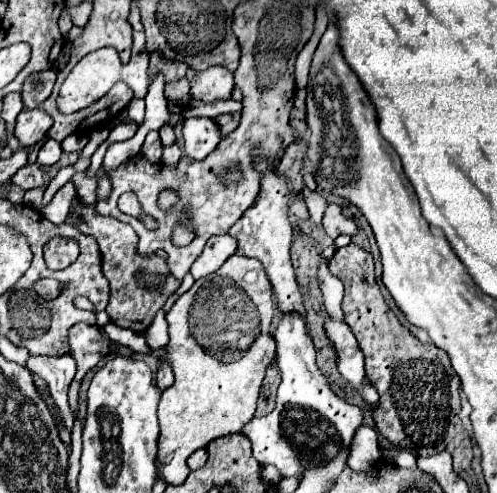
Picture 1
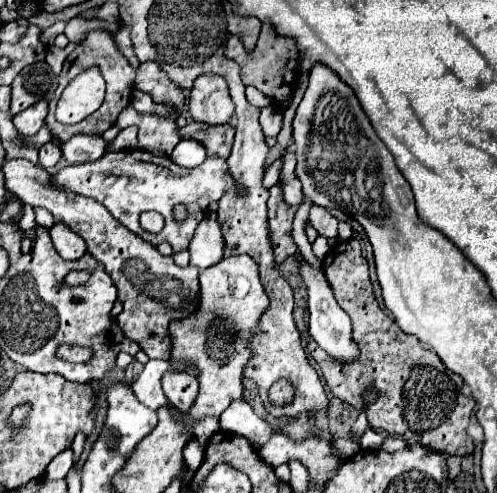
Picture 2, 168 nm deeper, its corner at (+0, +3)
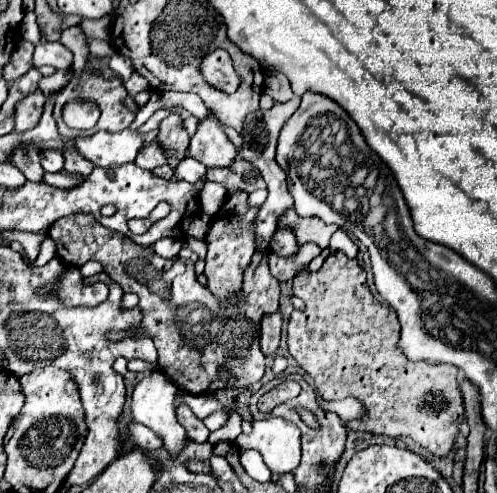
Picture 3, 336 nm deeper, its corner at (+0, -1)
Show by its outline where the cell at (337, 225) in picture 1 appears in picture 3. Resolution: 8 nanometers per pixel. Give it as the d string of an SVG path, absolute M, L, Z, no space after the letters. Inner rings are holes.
M287 210L281 220L279 220L279 226L291 226L299 244L305 244L305 242L315 242L319 248L327 248L329 246L329 240L333 236L333 232L339 228L337 224L327 224L315 216L311 218L301 218L295 214L295 210Z

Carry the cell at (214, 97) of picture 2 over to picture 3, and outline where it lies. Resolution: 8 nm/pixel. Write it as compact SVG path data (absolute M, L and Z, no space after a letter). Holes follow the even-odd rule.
M213 112L199 122L199 128L189 144L189 154L205 166L231 166L237 150Z

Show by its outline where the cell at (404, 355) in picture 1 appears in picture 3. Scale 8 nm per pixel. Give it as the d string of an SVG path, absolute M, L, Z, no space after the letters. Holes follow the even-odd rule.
M331 252L321 270L297 274L293 278L293 294L305 302L305 308L293 312L287 326L287 344L291 356L313 378L323 400L359 398L369 414L363 422L349 422L355 430L385 434L391 438L409 436L435 456L447 456L459 434L459 424L465 420L463 396L459 392L457 368L429 362L413 362L399 352L399 320L395 310L381 306L365 284L365 270L357 258L347 258L343 252Z

